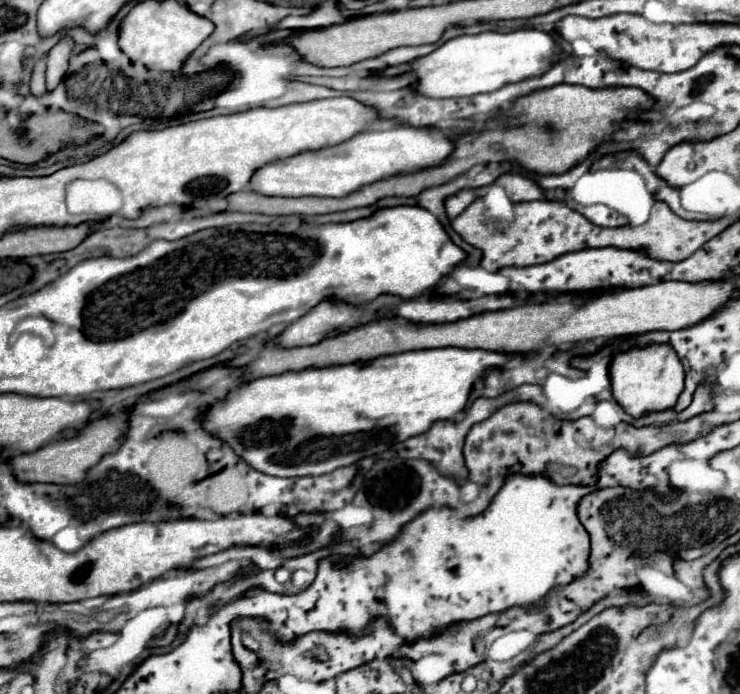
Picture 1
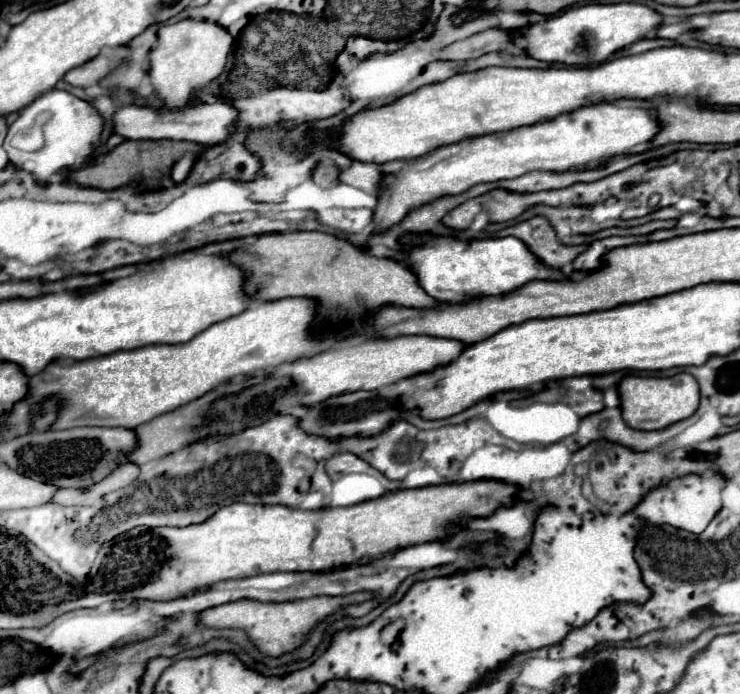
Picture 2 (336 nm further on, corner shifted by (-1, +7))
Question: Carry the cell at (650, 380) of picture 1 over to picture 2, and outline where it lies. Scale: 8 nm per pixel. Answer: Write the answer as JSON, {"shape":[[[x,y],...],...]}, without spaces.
{"shape":[[[678,373],[674,377],[636,377],[630,375],[618,385],[620,409],[628,427],[636,431],[664,429],[676,421],[688,419],[700,403],[698,383],[690,373]]]}

